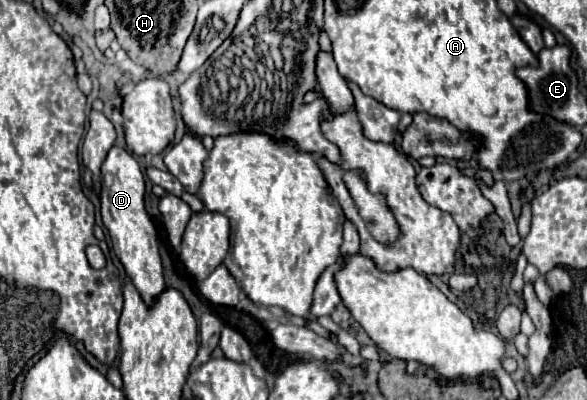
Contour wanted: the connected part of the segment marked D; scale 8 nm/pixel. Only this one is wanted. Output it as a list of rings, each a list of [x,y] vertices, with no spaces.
[[[113,146],[107,152],[107,158],[101,166],[101,218],[105,228],[109,230],[113,250],[117,258],[123,262],[133,286],[139,290],[141,298],[149,304],[157,294],[165,290],[165,280],[161,272],[161,256],[157,246],[155,226],[145,210],[143,202],[145,194],[145,178],[133,154],[125,148]]]

